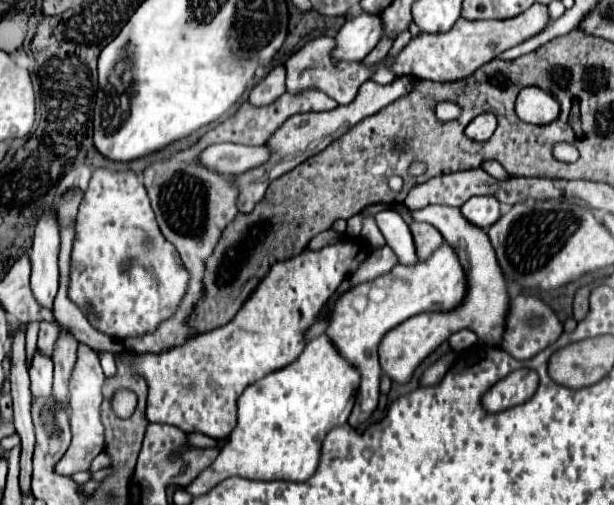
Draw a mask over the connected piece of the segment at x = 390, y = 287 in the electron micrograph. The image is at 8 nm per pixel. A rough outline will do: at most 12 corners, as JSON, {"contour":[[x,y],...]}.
{"contour":[[443,243],[327,309],[325,335],[361,373],[351,427],[377,407],[383,335],[457,309],[467,279]]}

